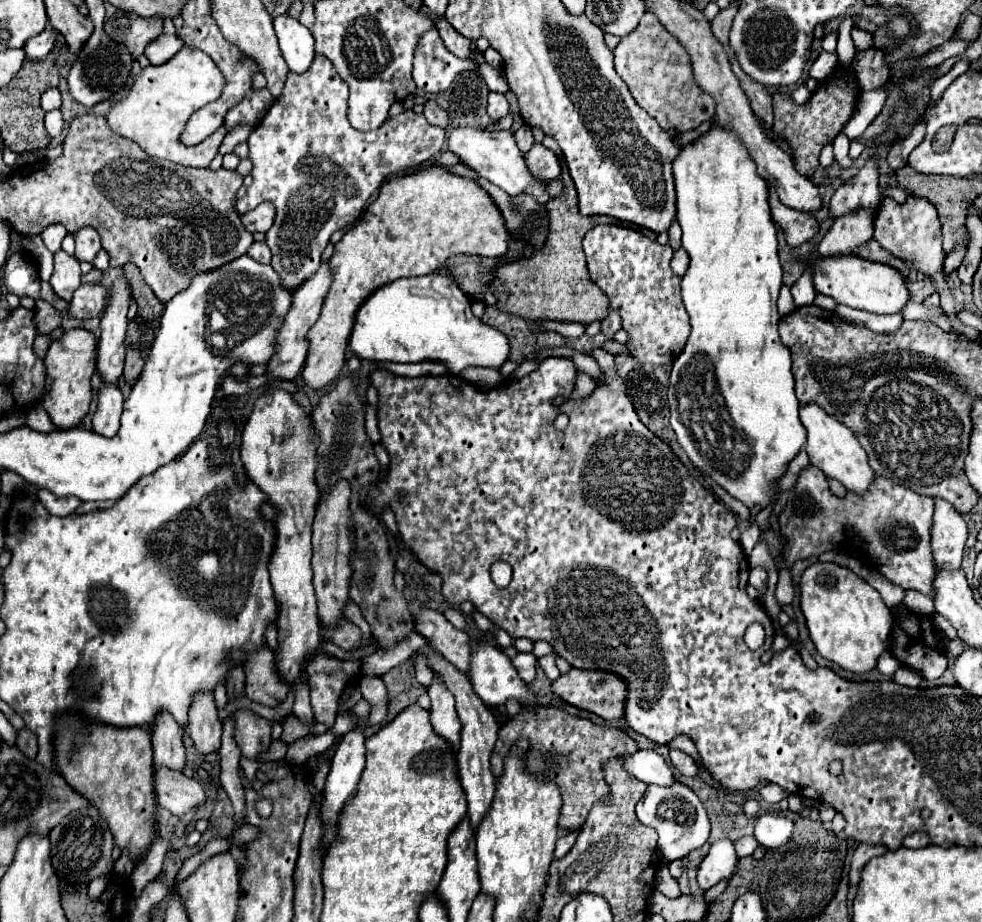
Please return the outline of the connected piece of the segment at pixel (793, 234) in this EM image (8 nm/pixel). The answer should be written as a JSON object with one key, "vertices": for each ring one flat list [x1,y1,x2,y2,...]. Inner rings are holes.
{"vertices":[[768,185,768,193,770,193,768,203,770,203,772,219,784,229,788,247,796,249,796,247,804,245,818,231,818,223,816,223,814,215,810,215,806,211,788,209,786,205,782,205,782,201,778,201,778,193,774,193,774,185]]}

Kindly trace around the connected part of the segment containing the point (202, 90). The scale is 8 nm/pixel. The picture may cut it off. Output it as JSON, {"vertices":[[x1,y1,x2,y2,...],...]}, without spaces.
{"vertices":[[184,45,180,53,176,53,168,63,158,67,150,65,142,69,134,77,128,95,122,101,118,101,116,107,110,109,106,119,114,133,122,137,130,137,142,149,146,149,146,153,154,157,170,159,174,163,190,165,190,167,208,167,208,163,214,159,226,135,226,127,218,129,216,133,206,137,206,141,192,147,182,145,180,135,182,135,182,129,186,127,186,121,192,117,192,113,220,99,224,85,226,85,226,79,222,77,222,71,212,61,212,57,206,55,204,51]]}

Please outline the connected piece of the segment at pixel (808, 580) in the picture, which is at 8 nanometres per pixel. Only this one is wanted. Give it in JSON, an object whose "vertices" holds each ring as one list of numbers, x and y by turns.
{"vertices":[[814,563,802,573,800,597,810,637,824,659,854,673,866,673,876,667,876,659,884,651,884,641,892,629,892,613,874,587,846,567]]}

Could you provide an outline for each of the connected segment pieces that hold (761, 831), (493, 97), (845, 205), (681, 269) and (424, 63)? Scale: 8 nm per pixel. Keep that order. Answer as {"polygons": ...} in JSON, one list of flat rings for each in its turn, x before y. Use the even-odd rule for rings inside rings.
{"polygons":[[[762,815,754,821,754,837,768,849,786,845,792,835,794,823,782,815]],[[490,91,490,95,488,95,488,115,494,121,498,121,500,117,508,115,508,111,510,111,510,105,508,105,506,95,496,93,496,91]],[[868,161,856,177,844,181,830,199,830,217,838,219,842,213,850,213,854,209,870,209,878,211,880,205,880,189,878,189,878,163]],[[678,249,676,253,674,253,674,257,672,257,672,263,670,263,670,267,674,269,674,273,678,275,678,277,682,277,684,273,686,273,686,269,688,269,688,253,684,251,684,249]],[[430,29,418,43,414,53,414,83,426,93,440,93,450,87,460,71,478,71,480,64,473,60,458,59,452,55,436,29]]]}

